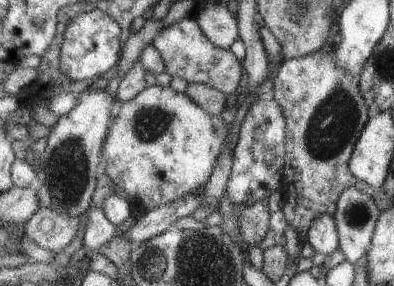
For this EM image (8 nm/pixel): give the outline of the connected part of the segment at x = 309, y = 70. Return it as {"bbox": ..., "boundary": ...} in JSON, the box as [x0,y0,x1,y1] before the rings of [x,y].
{"bbox":[272,49,372,233],"boundary":[[[319,49],[305,57],[284,60],[274,79],[272,96],[283,107],[283,115],[287,121],[285,167],[278,194],[285,203],[287,220],[297,233],[300,231],[308,233],[313,221],[317,221],[319,215],[323,213],[335,215],[341,195],[357,183],[357,177],[349,169],[349,161],[365,125],[372,116],[361,93],[359,75],[351,75],[343,67],[339,67],[335,52],[334,50],[327,53],[325,49]]]}

